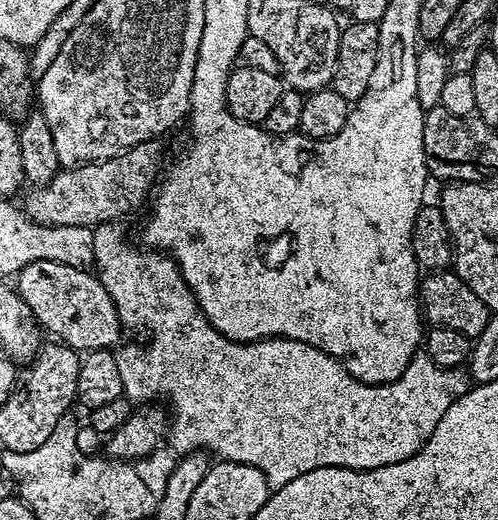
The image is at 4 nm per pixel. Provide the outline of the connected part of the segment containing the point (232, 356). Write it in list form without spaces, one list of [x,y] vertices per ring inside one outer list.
[[[151,292],[151,300],[143,300],[143,304],[135,304],[135,312],[131,312],[131,308],[123,308],[123,312],[127,312],[127,316],[131,316],[131,320],[145,320],[146,331],[155,335],[151,340],[151,349],[148,350],[144,360],[121,367],[123,396],[132,402],[151,400],[154,396],[171,396],[171,402],[175,406],[175,421],[169,424],[169,436],[171,432],[169,444],[176,453],[186,454],[207,449],[214,453],[220,461],[228,460],[245,466],[253,466],[265,474],[268,489],[271,490],[293,482],[293,470],[297,470],[299,476],[309,474],[309,470],[299,470],[299,464],[315,464],[317,466],[317,452],[408,452],[411,456],[416,456],[423,443],[429,438],[429,434],[433,434],[433,430],[437,430],[437,422],[441,422],[441,418],[445,418],[445,410],[449,410],[451,401],[457,392],[455,380],[451,377],[454,375],[450,371],[440,370],[424,350],[415,352],[408,361],[407,368],[397,380],[388,384],[366,384],[353,374],[349,374],[349,370],[343,367],[335,357],[296,340],[282,338],[268,342],[226,340],[212,328],[190,295],[175,296],[175,292],[171,292],[171,296],[167,296],[167,292],[163,292],[163,300],[159,300],[159,296],[155,296],[155,292]]]

